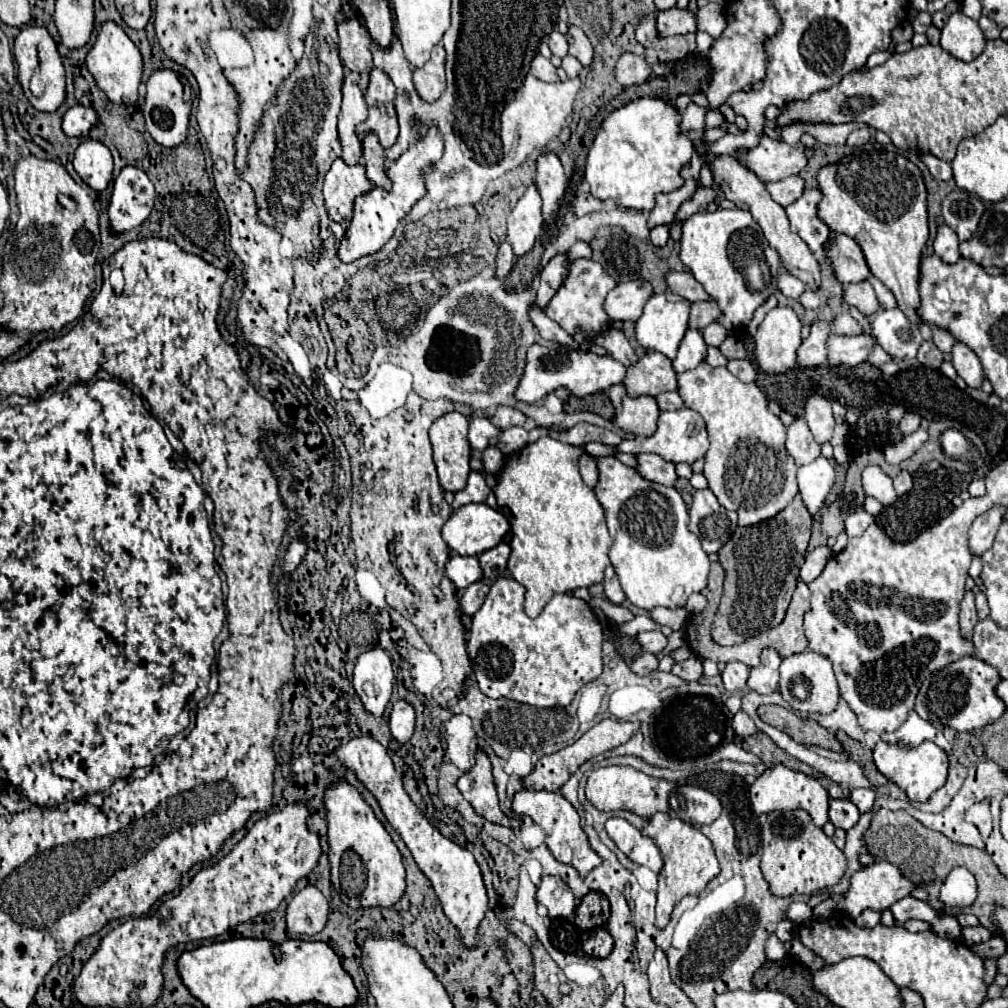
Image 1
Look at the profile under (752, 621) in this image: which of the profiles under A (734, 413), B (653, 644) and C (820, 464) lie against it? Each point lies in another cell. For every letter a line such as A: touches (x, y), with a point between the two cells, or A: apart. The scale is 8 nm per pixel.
A: touches (768, 518)
B: apart
C: touches (805, 505)

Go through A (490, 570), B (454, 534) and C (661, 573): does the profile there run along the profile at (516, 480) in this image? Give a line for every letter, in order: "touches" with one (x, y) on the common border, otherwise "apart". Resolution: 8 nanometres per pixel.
A: touches (509, 553)
B: touches (509, 523)
C: touches (606, 524)

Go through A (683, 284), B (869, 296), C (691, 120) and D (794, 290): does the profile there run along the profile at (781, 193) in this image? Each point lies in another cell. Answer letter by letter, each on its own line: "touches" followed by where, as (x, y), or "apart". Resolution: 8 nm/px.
A: apart
B: apart
C: apart
D: apart

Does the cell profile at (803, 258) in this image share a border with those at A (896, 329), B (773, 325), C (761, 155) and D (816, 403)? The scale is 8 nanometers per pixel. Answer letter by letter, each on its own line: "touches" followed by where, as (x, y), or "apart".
A: apart
B: apart
C: touches (754, 173)
D: apart

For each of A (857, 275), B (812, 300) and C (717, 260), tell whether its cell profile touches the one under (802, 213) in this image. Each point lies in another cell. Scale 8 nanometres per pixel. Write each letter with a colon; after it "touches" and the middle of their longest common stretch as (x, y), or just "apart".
A: touches (826, 242)
B: apart
C: apart

